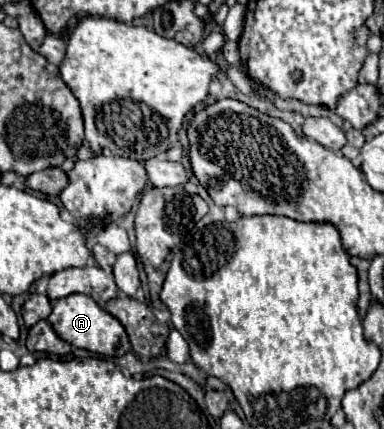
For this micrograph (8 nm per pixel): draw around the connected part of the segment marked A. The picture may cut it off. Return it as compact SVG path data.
M74 293L68 297L56 299L52 305L52 313L50 313L48 321L52 323L54 331L74 347L88 349L92 353L100 353L104 357L120 357L132 349L130 341L128 341L128 333L122 327L122 323L114 315L104 311L90 295Z

